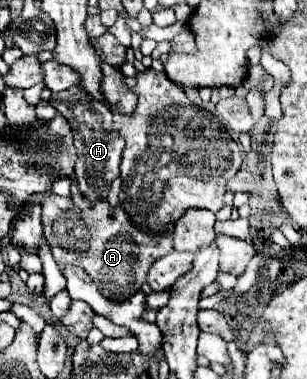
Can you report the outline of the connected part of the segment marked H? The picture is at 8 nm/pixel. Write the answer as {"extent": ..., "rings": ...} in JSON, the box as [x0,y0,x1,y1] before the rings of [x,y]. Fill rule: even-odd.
{"extent":[56,86,124,202],"rings":[[[78,86],[64,90],[58,96],[60,102],[56,102],[56,110],[70,122],[70,128],[74,132],[74,144],[78,148],[78,160],[74,168],[78,188],[88,202],[106,200],[110,184],[120,176],[120,156],[124,150],[124,142],[112,130],[110,108],[104,102],[96,102],[94,98],[90,98]]]}

